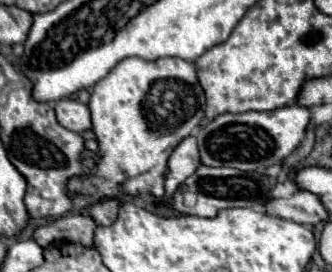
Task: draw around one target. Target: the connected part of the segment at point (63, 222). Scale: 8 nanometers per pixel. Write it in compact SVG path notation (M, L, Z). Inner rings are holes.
M68 215L48 223L46 227L38 227L34 231L34 239L40 247L48 247L50 243L56 243L62 239L72 239L82 245L93 245L94 229L96 229L96 223L90 217Z

